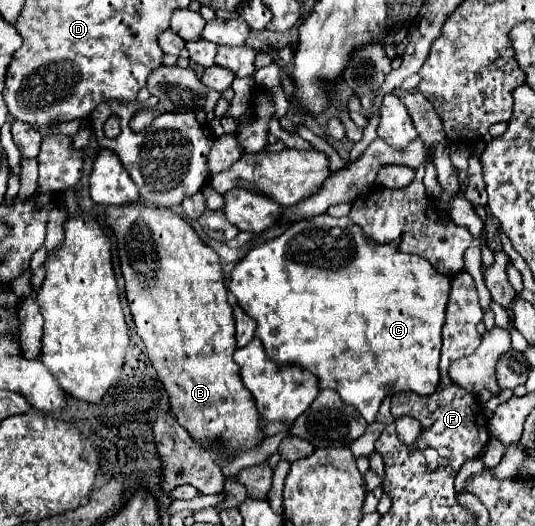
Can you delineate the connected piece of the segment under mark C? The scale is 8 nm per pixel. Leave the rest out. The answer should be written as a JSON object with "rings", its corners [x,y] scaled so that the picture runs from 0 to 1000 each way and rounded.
{"rings":[[[606,405],[606,409],[594,409],[576,420],[557,420],[557,424],[542,428],[523,451],[475,470],[434,511],[434,553],[430,557],[441,565],[445,580],[479,610],[479,641],[490,644],[490,656],[508,686],[516,686],[523,694],[557,694],[557,698],[579,705],[587,717],[594,717],[598,740],[632,743],[639,762],[650,770],[662,770],[688,804],[703,800],[707,774],[710,774],[710,762],[718,759],[718,751],[748,747],[748,743],[774,743],[781,751],[804,751],[804,747],[811,747],[811,740],[819,732],[819,686],[822,686],[822,660],[826,660],[822,625],[830,618],[830,591],[834,591],[837,557],[841,557],[841,527],[819,523],[819,515],[811,515],[811,508],[804,508],[804,500],[796,500],[796,492],[789,492],[781,485],[751,481],[744,470],[736,470],[736,462],[718,462],[718,466],[703,462],[699,454],[673,443],[673,432],[654,424],[650,413],[628,416],[628,413],[617,413],[613,405]]]}

